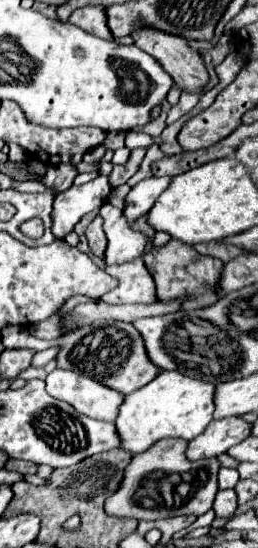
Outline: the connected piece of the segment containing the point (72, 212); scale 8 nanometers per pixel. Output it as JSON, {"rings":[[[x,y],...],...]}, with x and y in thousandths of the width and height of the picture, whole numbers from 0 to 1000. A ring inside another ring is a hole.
{"rings":[[[376,321],[322,339],[275,339],[267,347],[221,354],[205,369],[205,427],[213,434],[252,434],[260,423],[345,387],[407,372],[430,343],[415,321]]]}

